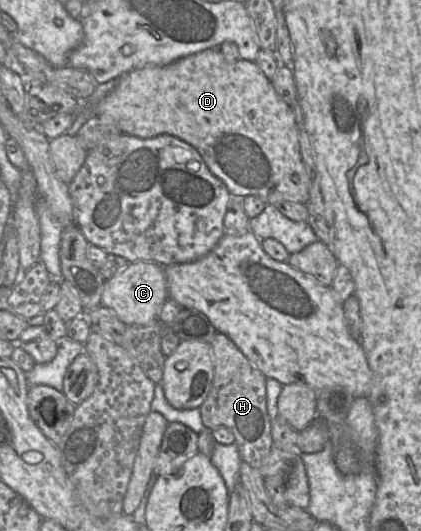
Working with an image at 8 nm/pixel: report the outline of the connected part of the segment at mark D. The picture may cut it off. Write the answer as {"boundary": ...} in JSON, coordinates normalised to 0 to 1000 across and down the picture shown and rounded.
{"boundary":[[[520,89],[489,92],[435,107],[394,124],[352,122],[290,141],[283,145],[280,158],[271,169],[223,202],[223,217],[235,218],[254,234],[273,235],[290,252],[337,262],[363,260],[378,254],[406,254],[454,273],[473,286],[496,320],[530,341],[551,373],[577,373],[601,367],[622,375],[632,384],[663,377],[722,384],[734,373],[736,333],[715,290],[710,239],[701,205],[665,185],[646,160],[646,153],[632,145],[606,115],[568,111],[558,117],[542,117]]]}

